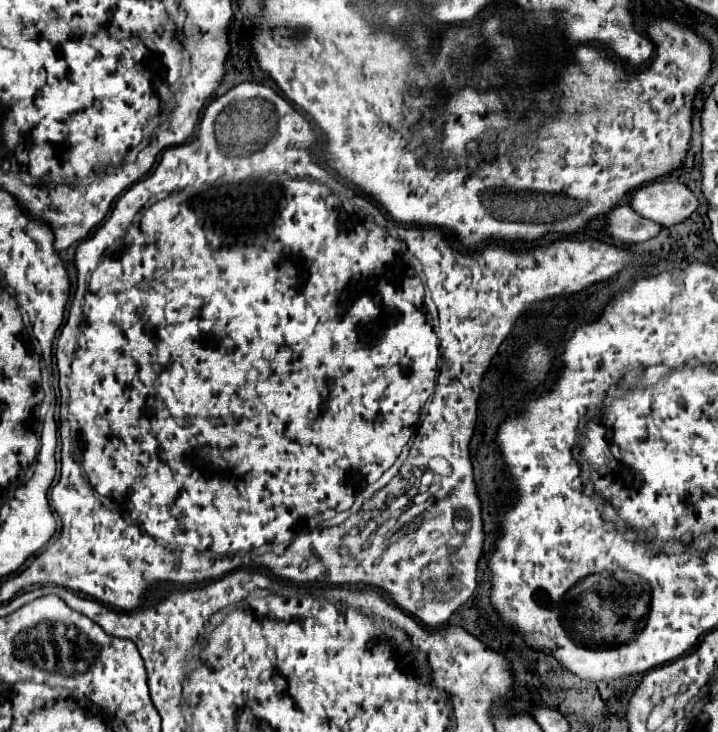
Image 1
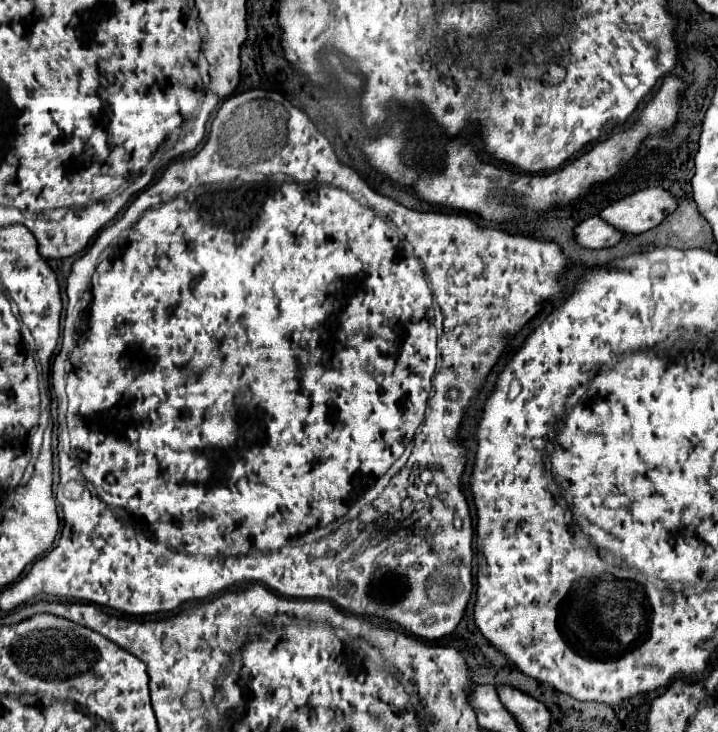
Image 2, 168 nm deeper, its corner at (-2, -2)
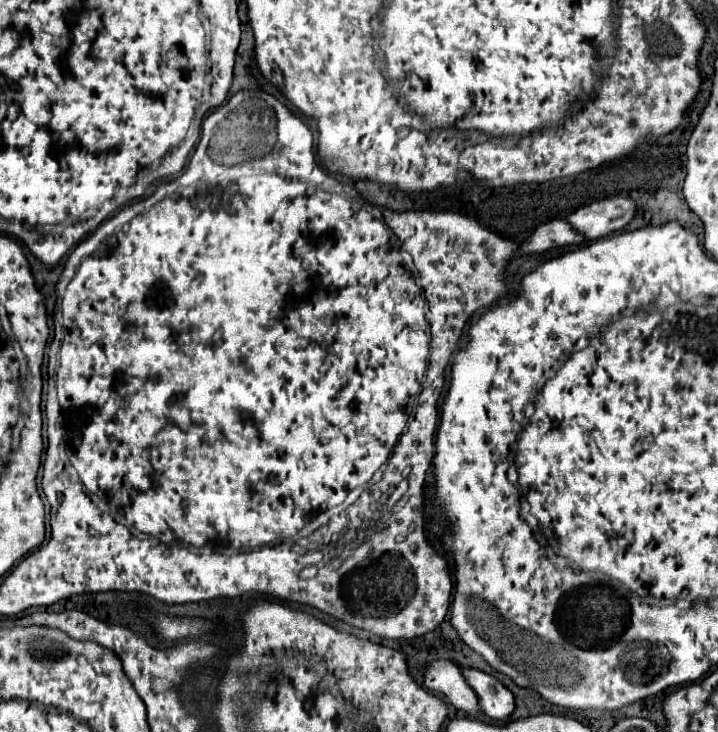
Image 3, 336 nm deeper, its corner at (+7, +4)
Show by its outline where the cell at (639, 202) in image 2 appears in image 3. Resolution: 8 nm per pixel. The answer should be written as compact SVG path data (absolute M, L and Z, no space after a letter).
M613 197L577 209L567 217L567 223L587 241L595 241L623 229L633 219L633 215L635 203L631 199Z

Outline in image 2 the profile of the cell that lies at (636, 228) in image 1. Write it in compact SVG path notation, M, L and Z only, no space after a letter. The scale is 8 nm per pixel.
M590 217L590 219L582 221L574 233L576 233L576 241L590 249L614 247L624 237L622 231L616 231L616 227L604 223L604 219L600 219L600 217Z

